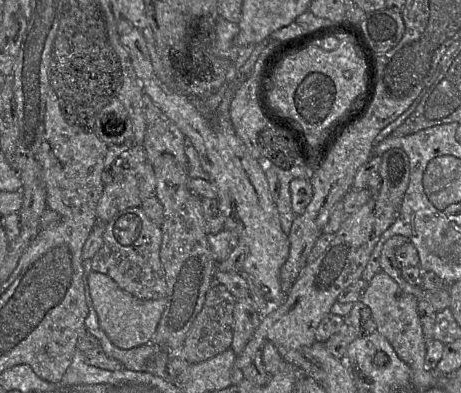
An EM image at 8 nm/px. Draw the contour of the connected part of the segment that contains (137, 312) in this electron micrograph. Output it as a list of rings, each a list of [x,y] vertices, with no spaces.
[[[91,271],[89,289],[101,329],[121,349],[132,349],[151,341],[166,306],[166,298],[141,300],[122,290],[109,276]]]

